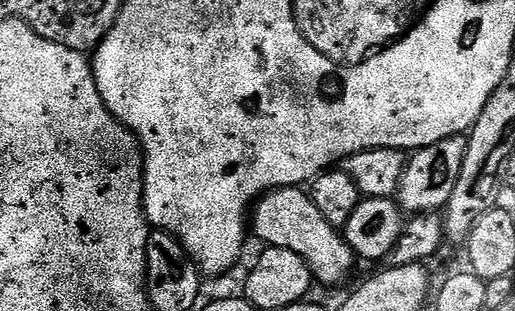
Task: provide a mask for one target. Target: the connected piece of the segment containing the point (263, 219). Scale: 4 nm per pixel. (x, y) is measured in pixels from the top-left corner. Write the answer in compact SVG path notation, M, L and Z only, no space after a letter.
M303 187L274 188L261 196L250 213L250 232L261 240L261 245L294 250L294 254L310 266L317 285L342 281L358 264L358 257L344 239L341 229L322 218L322 210L314 206L311 195Z

